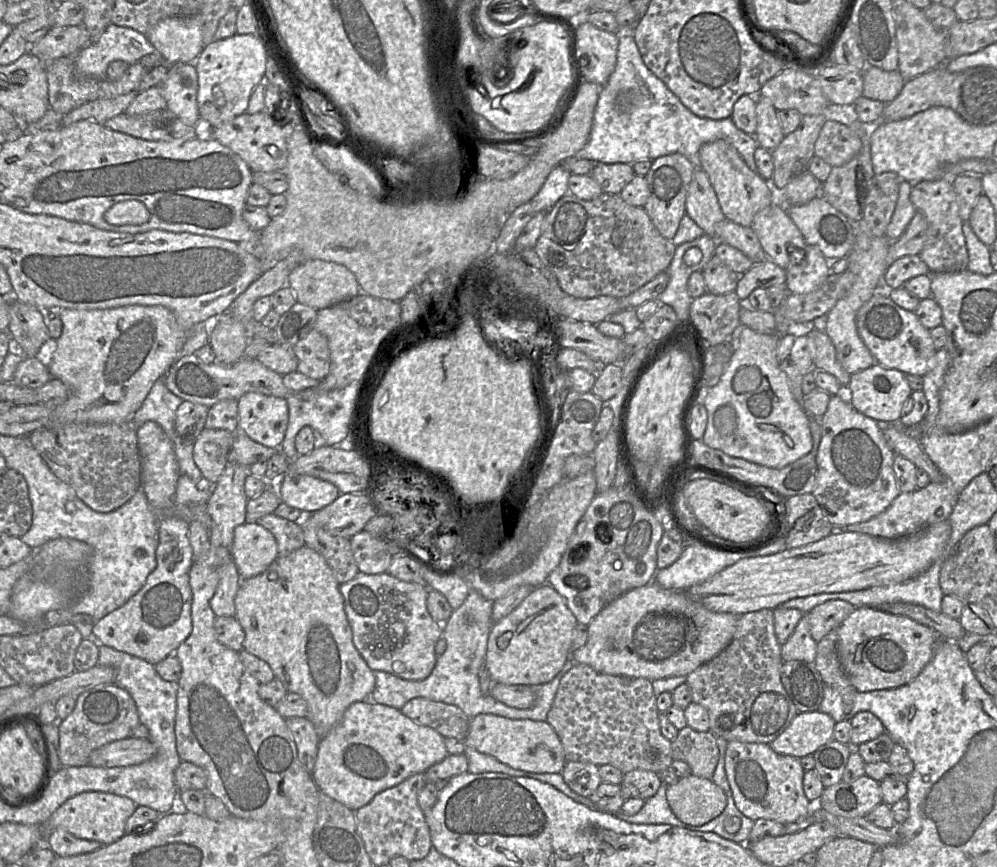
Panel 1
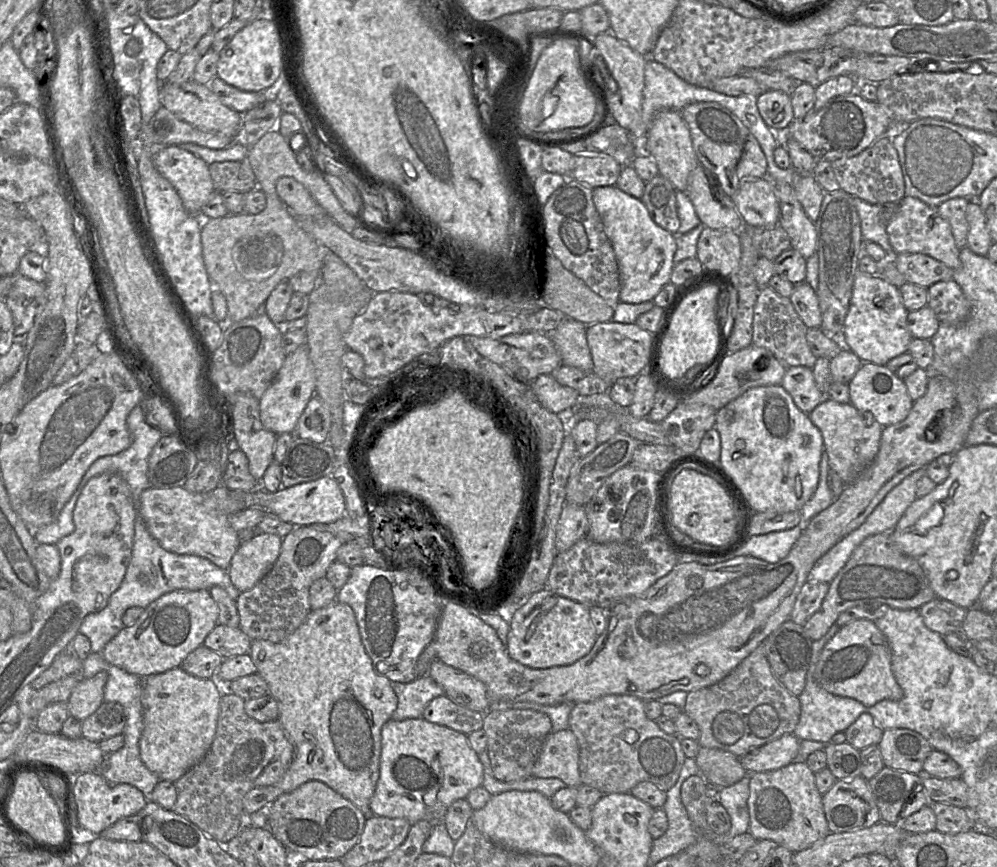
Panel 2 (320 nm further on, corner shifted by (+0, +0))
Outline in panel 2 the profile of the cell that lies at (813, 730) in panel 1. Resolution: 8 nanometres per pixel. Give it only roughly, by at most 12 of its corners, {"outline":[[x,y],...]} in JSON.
{"outline":[[784,734],[738,758],[747,772],[791,764],[800,740]]}

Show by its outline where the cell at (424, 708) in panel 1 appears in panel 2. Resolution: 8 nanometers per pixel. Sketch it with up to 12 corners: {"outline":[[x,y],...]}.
{"outline":[[438,659],[428,676],[445,695],[423,719],[466,735],[482,729],[483,682]]}

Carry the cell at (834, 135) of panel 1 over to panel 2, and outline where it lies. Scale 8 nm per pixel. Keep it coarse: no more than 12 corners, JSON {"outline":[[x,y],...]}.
{"outline":[[892,138],[831,162],[840,189],[896,205],[905,181]]}

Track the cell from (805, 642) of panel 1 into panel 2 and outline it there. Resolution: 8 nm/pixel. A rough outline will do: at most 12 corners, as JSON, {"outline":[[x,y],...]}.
{"outline":[[892,532],[866,538],[805,622],[822,638],[847,609],[936,598]]}

